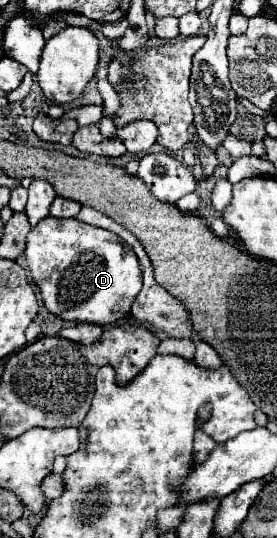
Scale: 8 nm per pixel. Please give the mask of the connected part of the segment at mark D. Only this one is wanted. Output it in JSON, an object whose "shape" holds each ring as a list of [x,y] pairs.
{"shape":[[[45,217],[27,237],[25,257],[43,305],[63,321],[111,325],[123,319],[141,291],[143,273],[133,249],[115,233],[77,219]]]}

